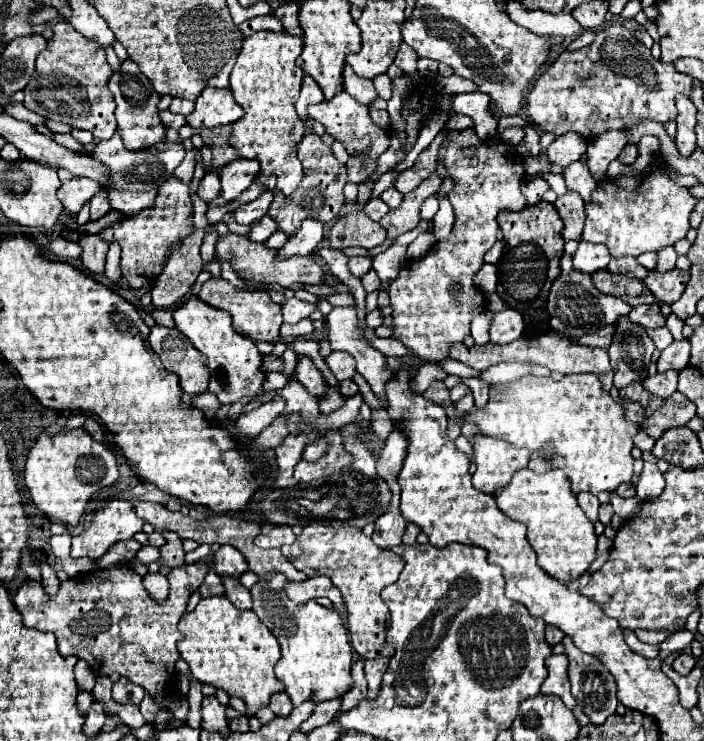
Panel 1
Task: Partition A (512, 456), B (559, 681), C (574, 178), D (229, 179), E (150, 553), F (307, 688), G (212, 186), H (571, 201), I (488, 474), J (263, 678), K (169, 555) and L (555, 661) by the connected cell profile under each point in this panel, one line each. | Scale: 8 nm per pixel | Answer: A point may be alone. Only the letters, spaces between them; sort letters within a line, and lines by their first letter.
A I
B L
C
D
E
F
G
H
J
K

